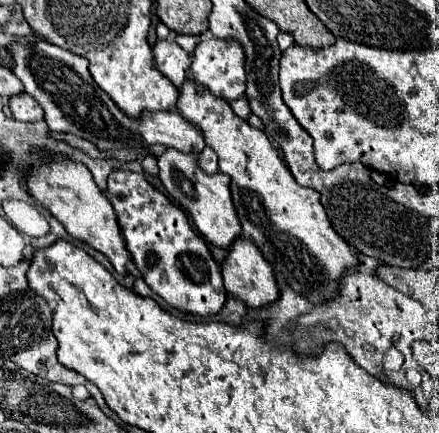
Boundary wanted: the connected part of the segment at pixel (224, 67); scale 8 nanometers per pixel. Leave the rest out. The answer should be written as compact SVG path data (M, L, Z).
M202 39L192 53L190 79L202 89L206 87L218 99L238 99L246 91L246 73L244 73L244 49L234 41L224 39Z

